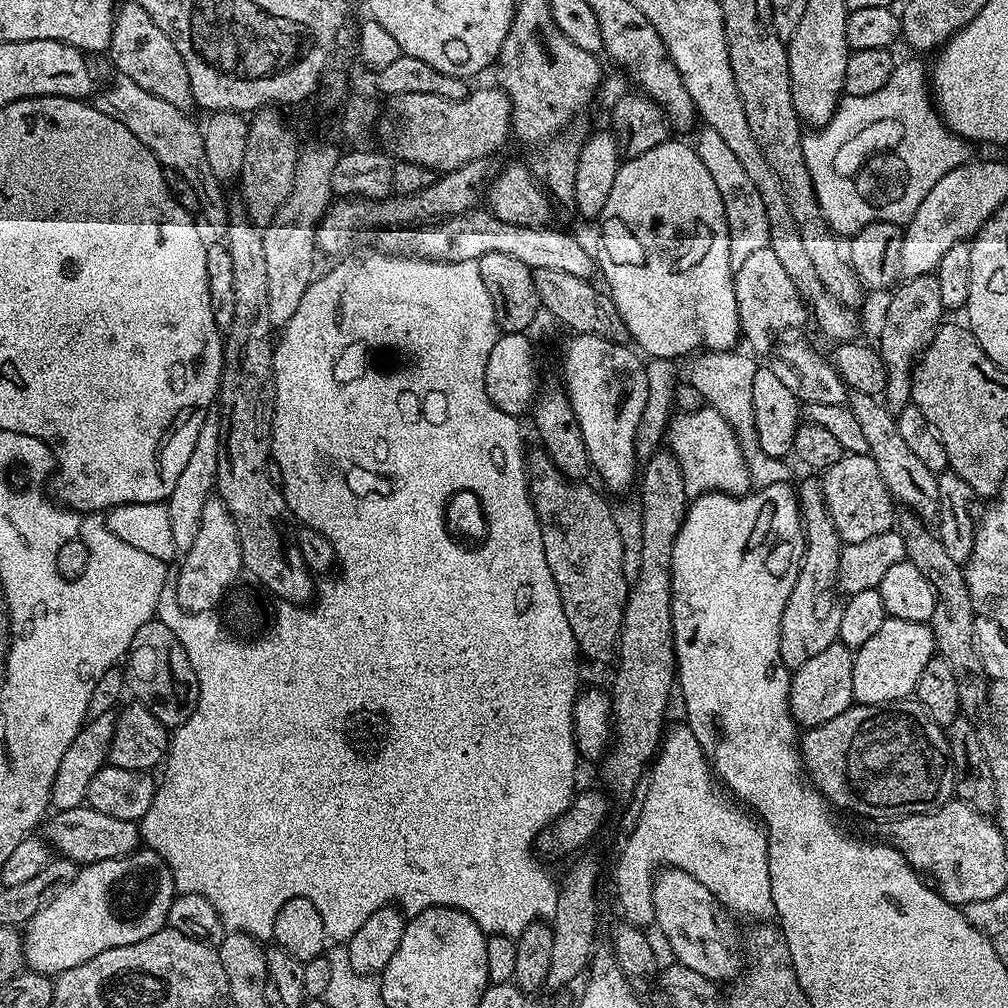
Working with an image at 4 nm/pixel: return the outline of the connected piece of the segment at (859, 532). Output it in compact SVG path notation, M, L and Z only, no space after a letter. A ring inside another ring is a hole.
M846 454L838 462L834 462L834 466L823 469L822 487L828 516L834 522L834 530L844 544L866 542L866 538L874 538L874 534L893 531L898 512L872 456Z

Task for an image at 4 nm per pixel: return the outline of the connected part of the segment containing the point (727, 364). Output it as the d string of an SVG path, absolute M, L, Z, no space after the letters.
M738 350L727 352L704 352L692 361L688 382L702 394L705 403L718 411L740 441L744 460L748 463L748 474L755 487L785 483L791 479L789 461L766 455L758 446L757 427L754 426L753 384L759 365L753 355L740 354Z

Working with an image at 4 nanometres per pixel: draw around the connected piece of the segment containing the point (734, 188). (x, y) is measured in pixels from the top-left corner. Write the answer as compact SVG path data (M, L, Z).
M707 126L701 129L696 136L694 147L698 158L702 158L702 166L706 166L710 178L714 178L714 186L718 186L718 194L722 194L722 206L730 234L730 254L733 265L737 266L746 262L747 256L754 254L754 250L768 247L770 222L766 222L766 209L762 206L758 189L754 186L754 182L750 182L746 170L742 170L738 158L734 158L734 153L726 147L726 142L722 142L718 130Z

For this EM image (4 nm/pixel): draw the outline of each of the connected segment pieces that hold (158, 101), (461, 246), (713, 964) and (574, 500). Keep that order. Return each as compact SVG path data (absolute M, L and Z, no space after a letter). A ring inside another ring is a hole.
M119 75L103 92L95 97L94 103L104 114L122 122L144 146L158 158L165 169L170 168L182 175L194 190L199 215L212 226L223 229L228 223L227 199L222 196L222 182L216 179L210 162L207 161L203 129L188 117L188 114L162 98L155 98L130 78Z
M473 210L460 216L441 218L415 226L397 226L375 233L375 247L390 256L414 256L418 260L442 262L479 261L486 254L510 254L533 270L554 270L560 274L574 274L574 278L592 280L597 275L598 264L568 232L559 232L553 226L531 228L514 226L514 222L502 222L491 211Z
M661 867L652 882L652 897L655 927L660 927L669 950L676 955L675 963L690 966L690 970L717 982L731 981L741 971L740 960L716 917L718 901L698 878L677 868Z
M536 446L533 447L532 452L527 453L526 459L528 461L528 490L532 494L532 505L536 511L536 516L540 520L540 529L542 530L542 546L546 550L546 562L550 566L550 574L554 574L554 582L560 591L560 601L562 601L562 610L566 614L566 622L570 622L570 630L574 630L574 638L576 639L577 649L581 653L584 652L592 660L608 660L613 659L614 649L617 647L620 638L620 627L624 621L624 611L626 610L626 602L628 601L628 589L630 583L623 576L623 550L622 550L622 537L618 534L618 522L616 521L616 513L613 505L608 505L598 493L592 488L587 488L587 483L573 482L554 466L554 462L550 459L547 452L543 448Z

